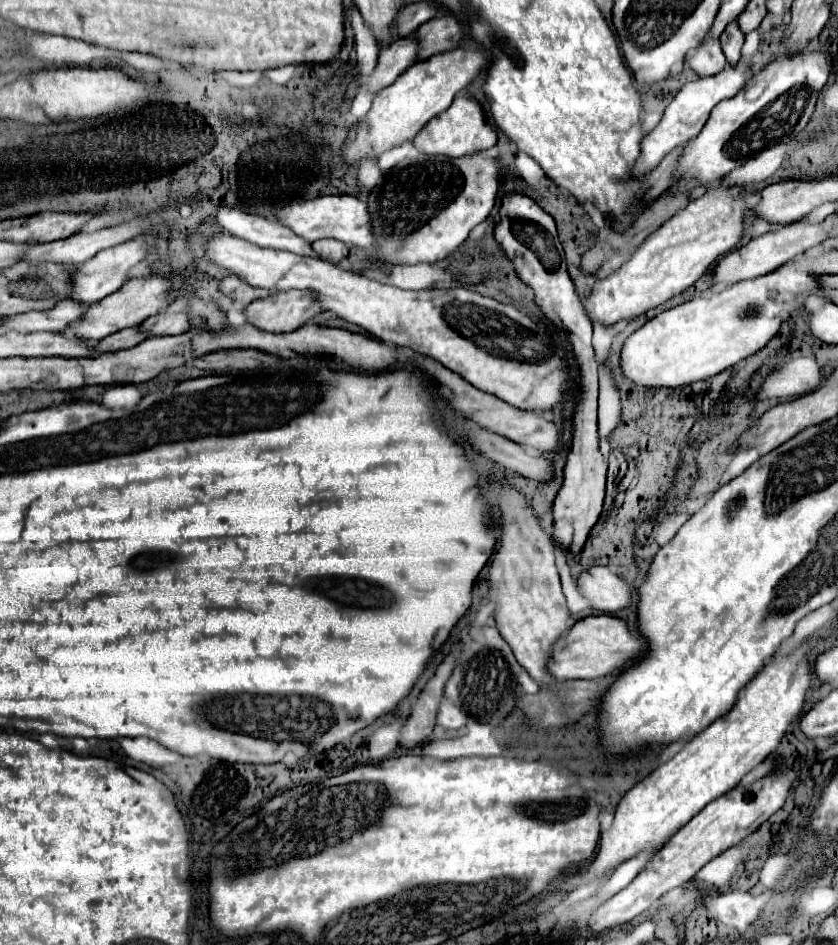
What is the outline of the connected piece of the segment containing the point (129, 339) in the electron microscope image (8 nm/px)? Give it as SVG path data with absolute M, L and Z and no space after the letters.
M128 327L128 329L122 329L118 333L112 333L108 337L104 337L98 345L96 345L96 351L98 353L108 353L108 351L120 351L120 349L130 349L138 343L142 343L144 339L148 339L146 331L142 327Z

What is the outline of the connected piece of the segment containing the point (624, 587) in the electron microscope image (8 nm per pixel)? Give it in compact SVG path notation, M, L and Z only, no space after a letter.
M592 567L578 577L578 589L604 613L618 613L632 603L632 587L608 567Z

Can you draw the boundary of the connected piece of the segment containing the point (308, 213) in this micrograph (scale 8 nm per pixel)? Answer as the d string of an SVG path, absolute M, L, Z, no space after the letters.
M328 195L328 197L318 197L314 201L292 201L284 205L276 213L278 221L286 227L290 227L296 235L304 237L306 241L318 241L324 237L338 239L346 243L348 247L374 247L374 231L370 229L370 213L366 209L366 203L360 201L354 195Z

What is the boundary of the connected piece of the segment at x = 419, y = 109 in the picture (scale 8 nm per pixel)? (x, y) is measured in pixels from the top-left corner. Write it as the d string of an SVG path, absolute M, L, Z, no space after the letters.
M454 49L438 53L424 61L416 61L406 73L402 73L390 87L382 89L368 111L366 119L350 129L350 137L344 147L344 161L354 165L364 157L376 157L378 153L402 145L418 135L418 131L436 115L446 111L462 89L466 89L476 75L488 65L488 53L482 49Z

